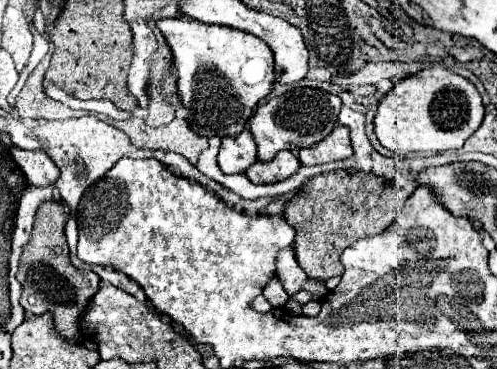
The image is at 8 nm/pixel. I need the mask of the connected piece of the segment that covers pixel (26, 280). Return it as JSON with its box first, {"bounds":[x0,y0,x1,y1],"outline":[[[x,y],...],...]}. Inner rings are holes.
{"bounds":[16,201,100,341],"outline":[[[44,201],[38,207],[32,237],[22,249],[16,279],[22,283],[20,305],[24,307],[24,311],[30,315],[42,315],[50,311],[54,315],[56,331],[70,341],[78,341],[82,335],[80,317],[88,307],[92,295],[98,291],[100,277],[94,271],[80,271],[70,263],[64,237],[64,225],[68,221],[68,215],[70,209],[64,201]]]}

